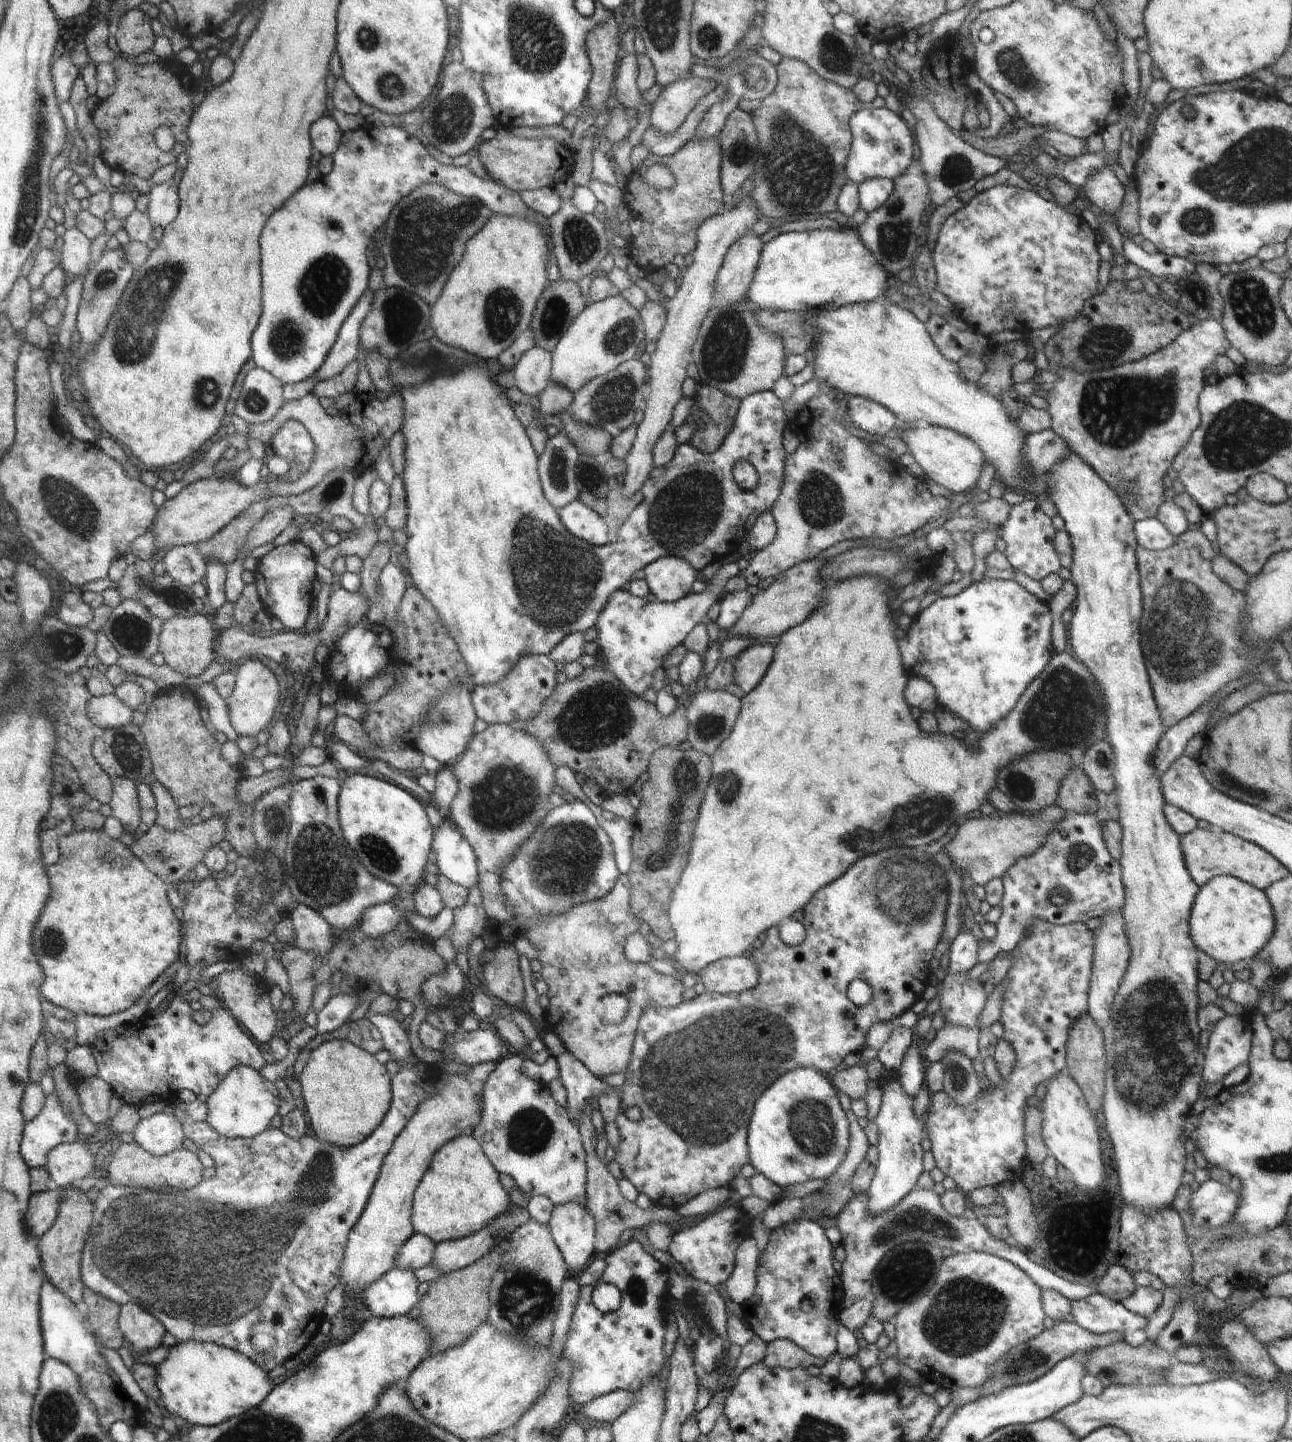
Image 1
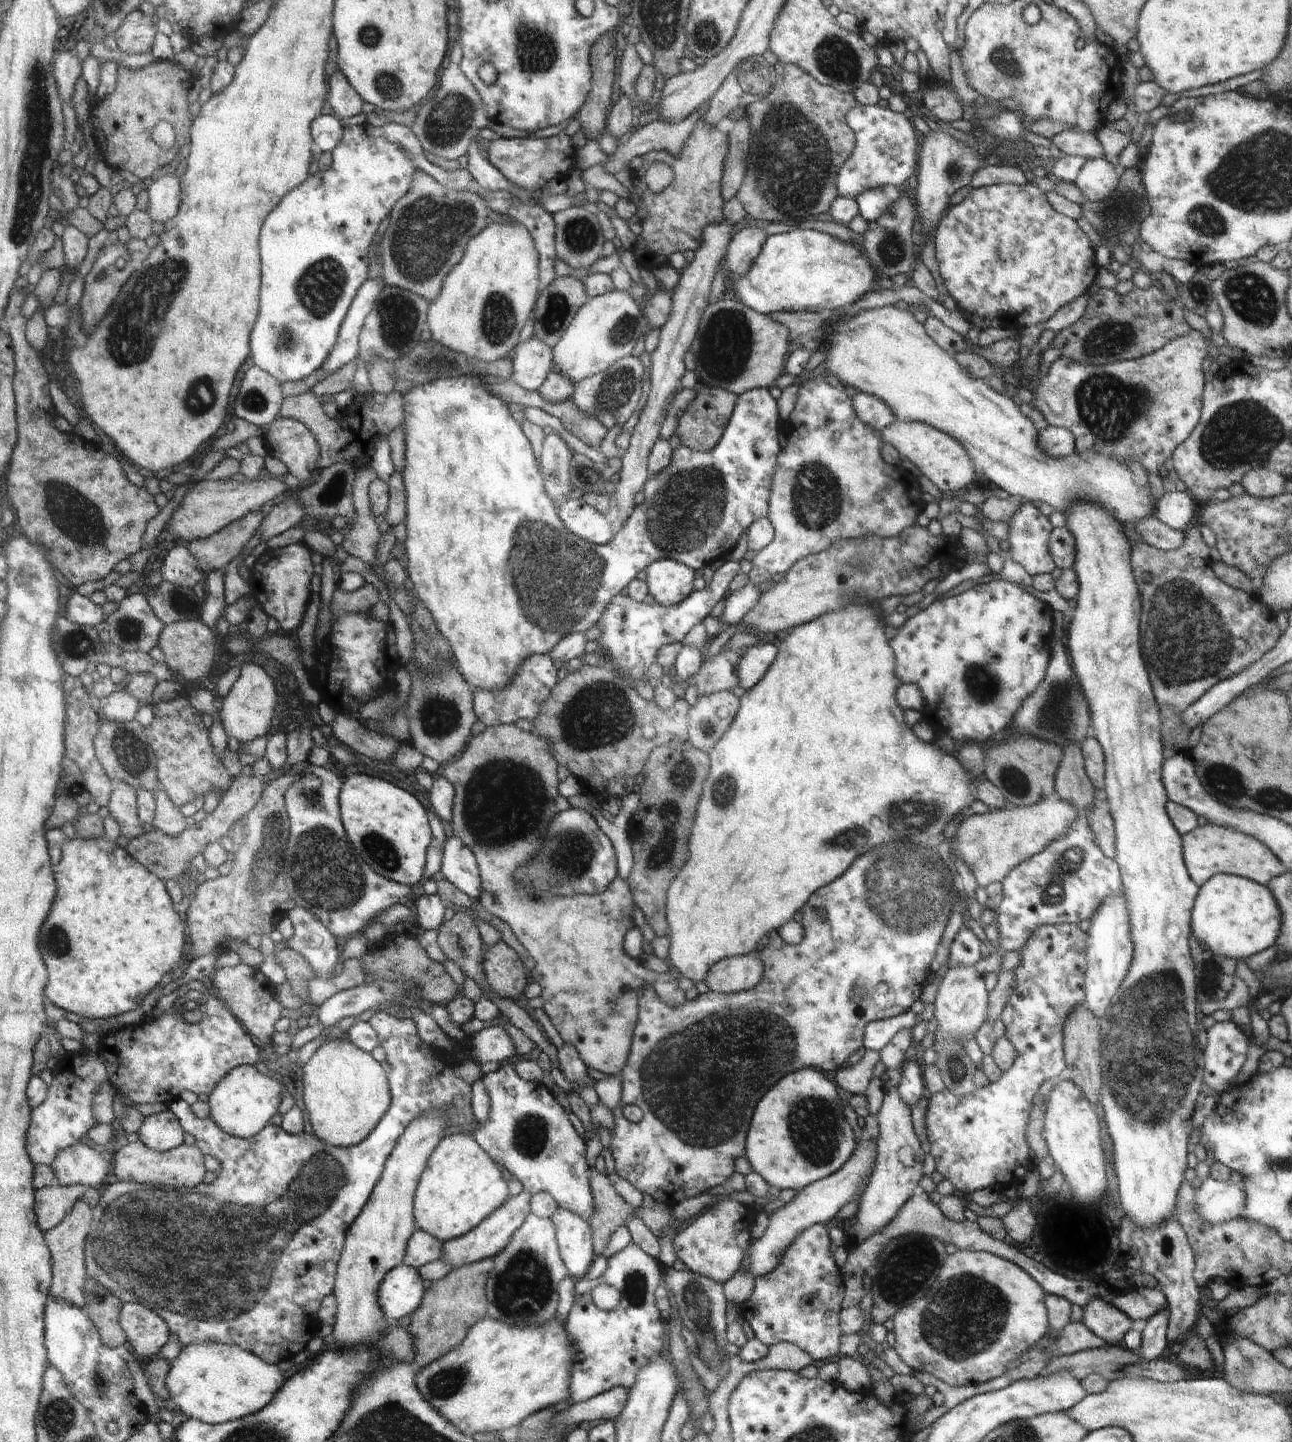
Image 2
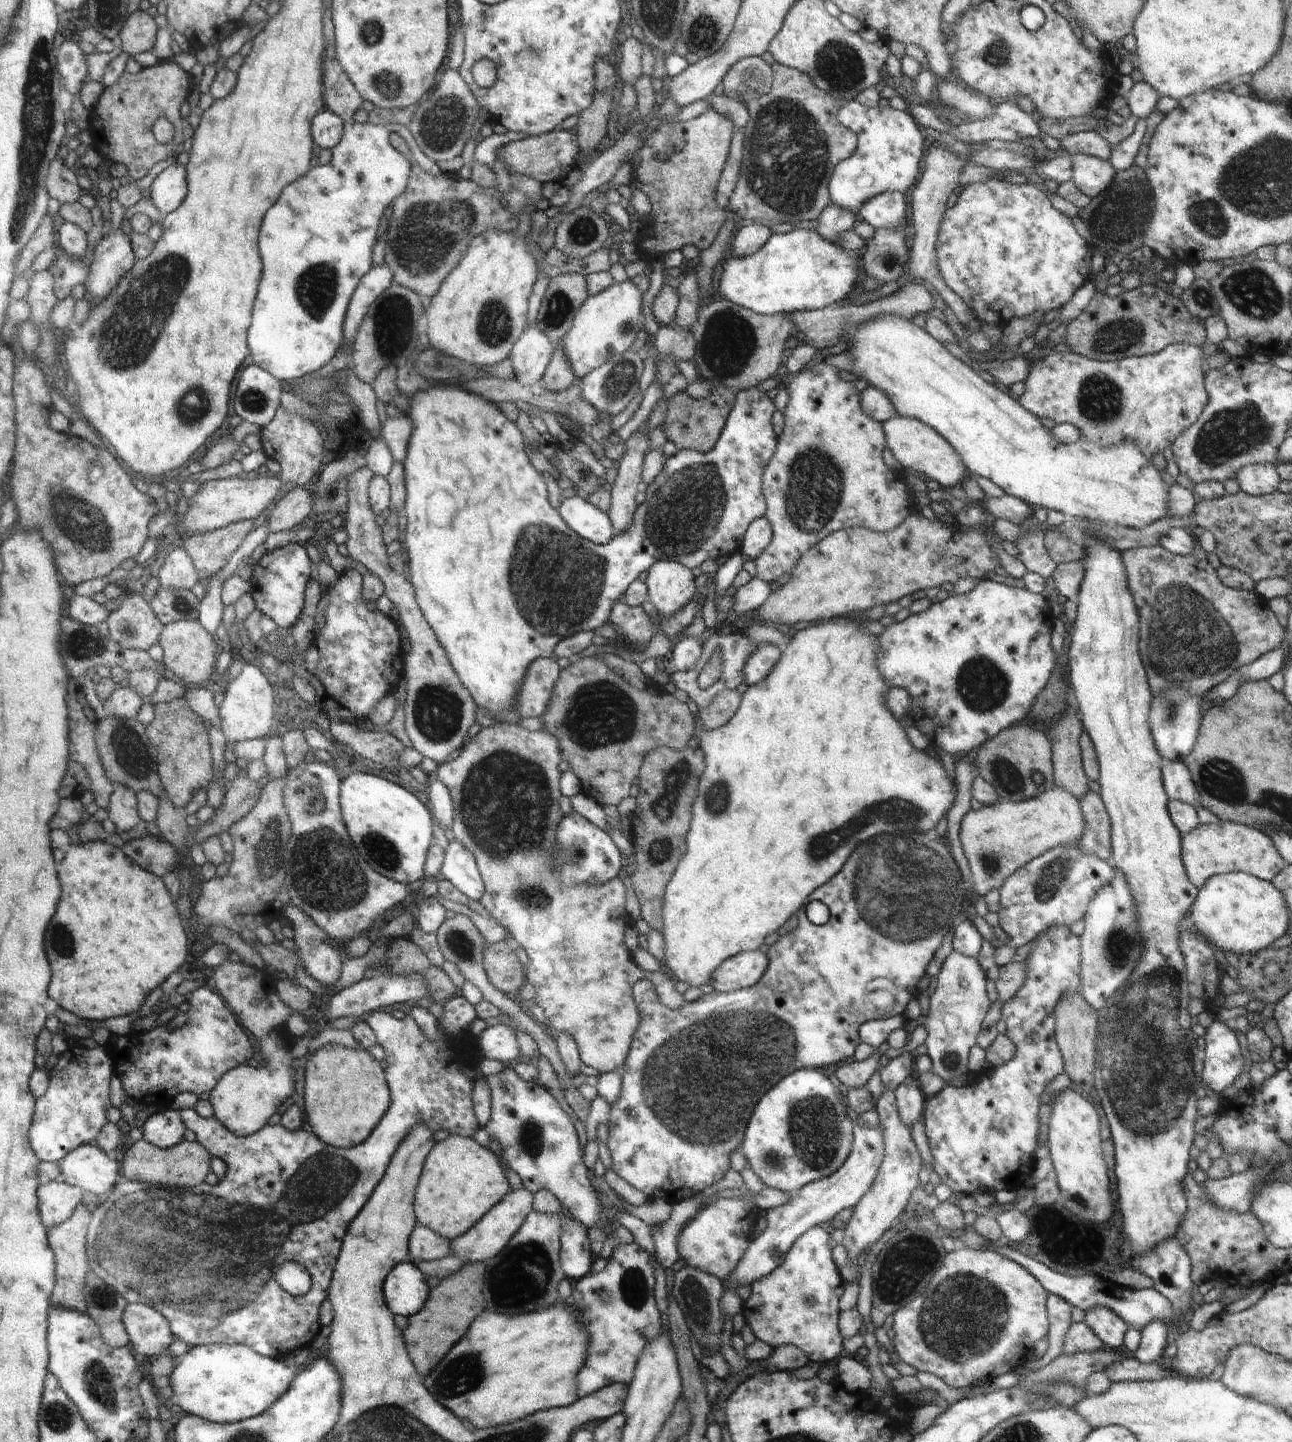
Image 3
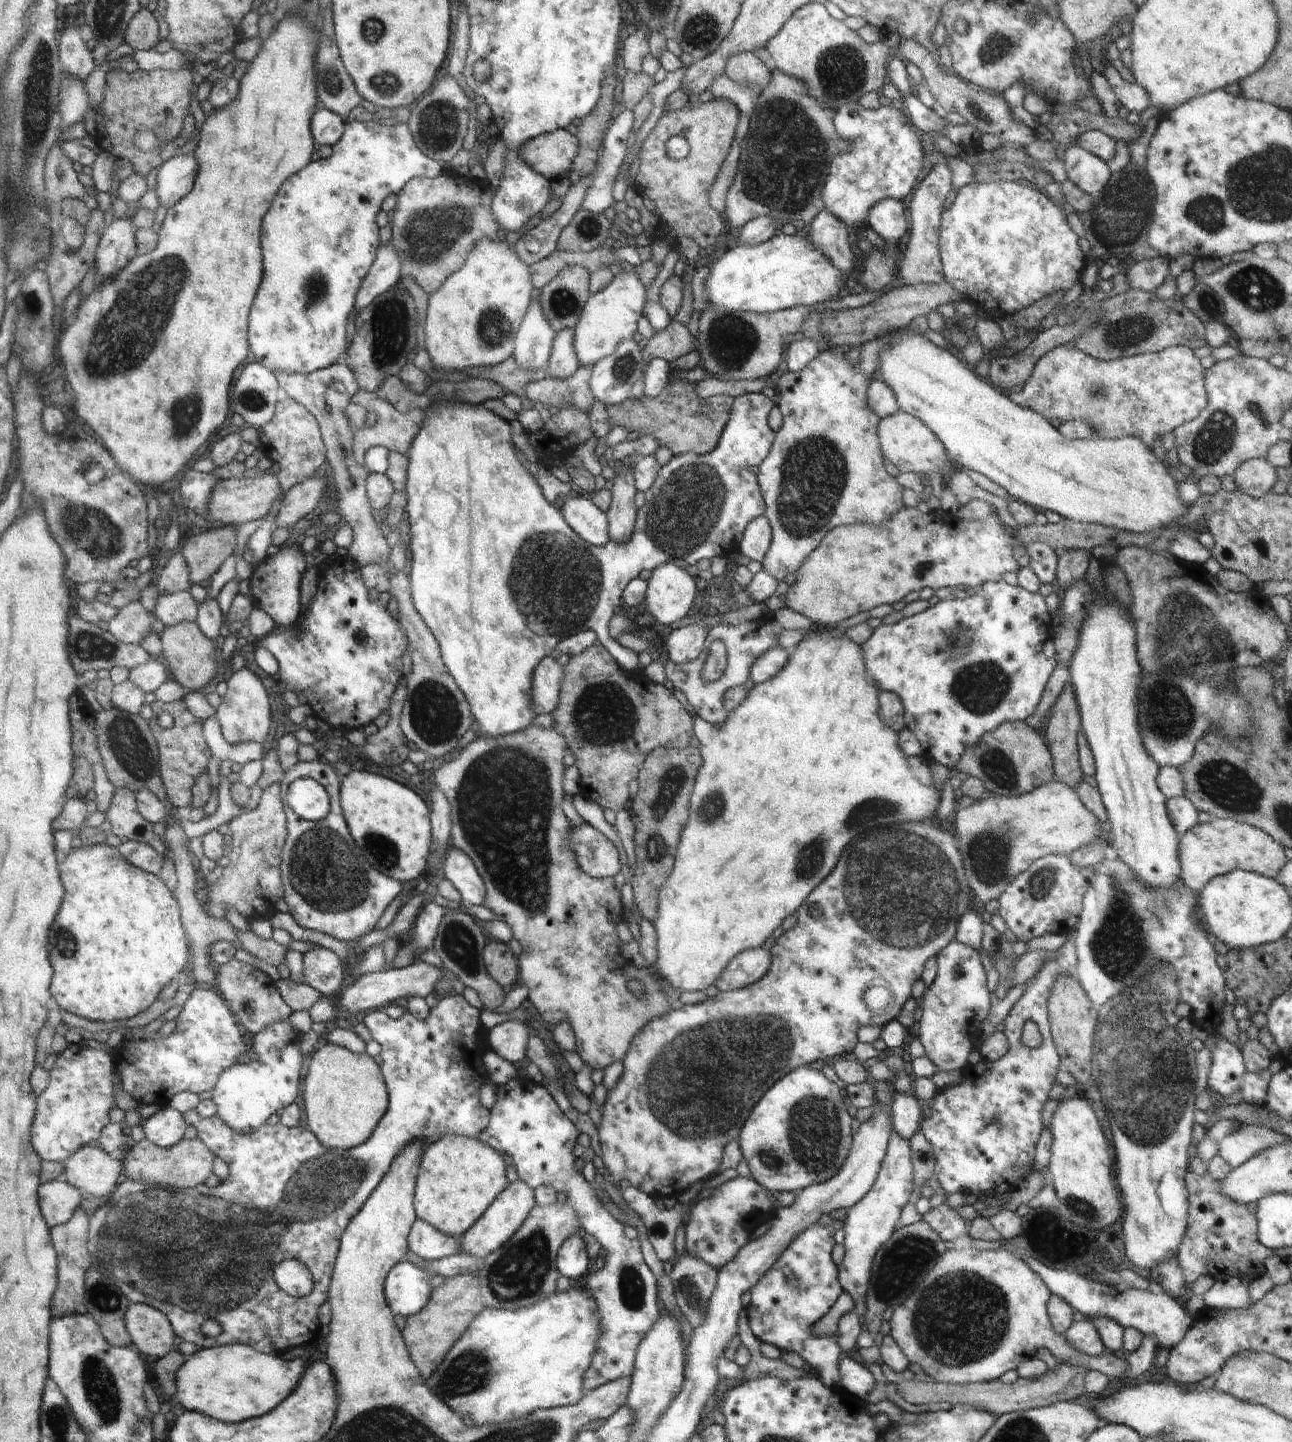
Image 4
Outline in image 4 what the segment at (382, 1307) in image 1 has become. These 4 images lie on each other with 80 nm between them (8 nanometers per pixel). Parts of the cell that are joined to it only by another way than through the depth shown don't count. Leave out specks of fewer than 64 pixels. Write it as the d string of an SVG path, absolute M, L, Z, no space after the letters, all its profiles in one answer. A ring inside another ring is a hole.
M402 1260L394 1265L388 1274L388 1280L385 1281L385 1295L388 1299L389 1306L394 1310L394 1314L402 1314L409 1317L410 1315L420 1313L432 1298L434 1288L430 1284L432 1275L426 1270L422 1270L416 1264L408 1260Z

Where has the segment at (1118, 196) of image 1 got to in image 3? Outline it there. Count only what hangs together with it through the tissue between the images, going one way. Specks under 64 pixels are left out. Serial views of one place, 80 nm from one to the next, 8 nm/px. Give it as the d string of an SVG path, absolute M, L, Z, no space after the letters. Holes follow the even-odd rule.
M1080 153L1070 156L1073 162L1074 184L1090 198L1097 197L1113 181L1114 175L1117 173L1109 160L1102 160L1098 157L1094 158Z

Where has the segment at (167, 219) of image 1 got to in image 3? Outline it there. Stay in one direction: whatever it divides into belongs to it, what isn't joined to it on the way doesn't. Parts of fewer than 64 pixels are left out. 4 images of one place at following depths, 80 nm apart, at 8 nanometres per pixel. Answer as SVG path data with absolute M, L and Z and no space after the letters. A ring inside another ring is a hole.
M176 162L164 169L152 183L149 199L161 216L174 212L188 193L188 168Z

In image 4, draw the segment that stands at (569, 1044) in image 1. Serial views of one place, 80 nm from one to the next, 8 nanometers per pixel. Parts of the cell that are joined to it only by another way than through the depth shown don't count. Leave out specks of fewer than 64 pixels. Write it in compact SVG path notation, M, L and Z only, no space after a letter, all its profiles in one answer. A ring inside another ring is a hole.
M532 724L526 729L517 730L516 733L505 734L500 737L492 738L490 735L478 734L472 742L437 764L433 780L436 786L442 792L445 792L446 798L450 803L451 817L453 818L450 847L458 847L473 859L474 866L477 866L481 877L485 881L486 897L484 906L490 908L498 916L497 920L502 920L502 922L506 922L510 926L513 937L522 946L522 954L517 957L517 966L519 968L520 984L524 984L529 988L527 1000L534 1004L546 1022L554 1025L562 1021L569 1022L575 1034L575 1052L578 1053L584 1063L590 1066L591 1070L602 1070L612 1063L622 1061L625 1054L629 1052L632 1038L644 1028L644 1025L648 1025L653 1018L666 1014L671 1006L668 998L662 992L663 982L656 980L654 976L650 978L648 969L635 967L632 962L626 960L620 953L620 946L623 942L618 936L617 924L624 921L624 910L621 894L616 889L616 885L614 885L613 877L606 877L605 879L592 878L580 868L577 862L572 846L570 822L568 822L568 818L564 816L564 812L560 808L562 806L562 798L564 798L564 792L562 792L564 764L562 764L562 760L564 760L564 754L566 754L566 743L568 743L566 738L556 729L539 728ZM630 980L642 982L644 995L641 998L636 998L628 989Z

